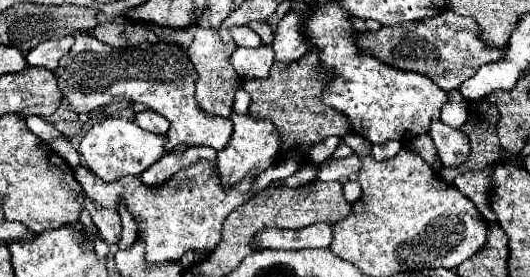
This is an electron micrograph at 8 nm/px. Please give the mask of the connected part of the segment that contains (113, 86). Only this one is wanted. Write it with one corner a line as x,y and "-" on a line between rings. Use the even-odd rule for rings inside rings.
78,35
74,47
60,59
56,77
64,99
68,99
68,107
76,113
88,113
102,105
126,101
144,103
152,111
164,115
170,121
170,129
166,133
166,151
178,143
208,145
220,151
234,133
230,119
212,117
198,109
194,99
196,69
186,51
174,43
150,43
114,49
106,43
100,43
92,35

